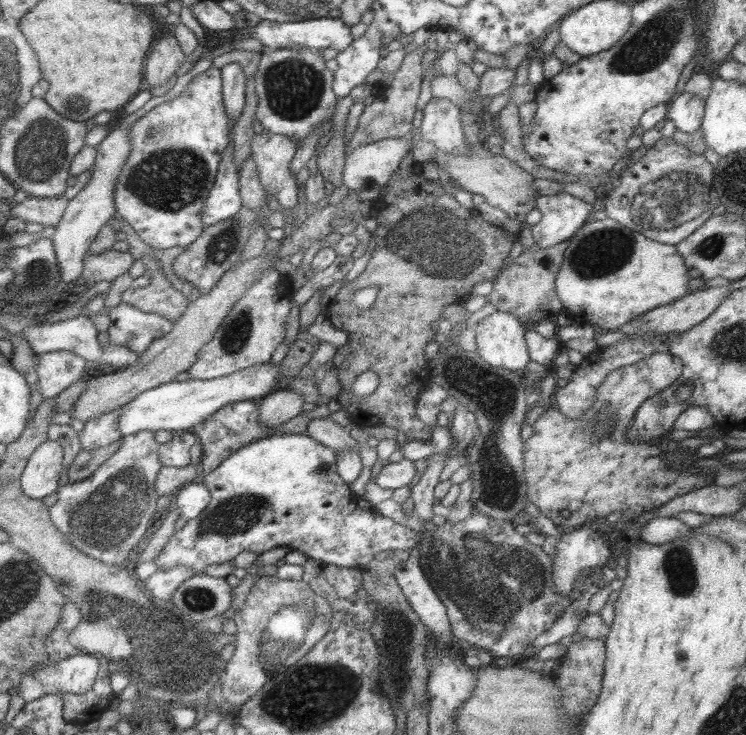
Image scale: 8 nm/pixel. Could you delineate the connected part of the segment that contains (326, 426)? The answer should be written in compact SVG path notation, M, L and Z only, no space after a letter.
M329 417L311 419L303 433L334 451L353 449L359 454L355 441L348 433L348 428L337 425Z

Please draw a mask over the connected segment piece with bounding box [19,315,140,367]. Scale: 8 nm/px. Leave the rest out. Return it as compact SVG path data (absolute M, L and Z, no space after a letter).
M83 315L57 322L42 323L40 325L27 327L19 334L36 355L49 351L62 350L68 354L84 358L87 363L113 364L119 367L126 367L133 364L140 353L126 346L119 346L114 342L110 342L110 340L108 344L101 344L97 340L96 336L98 332L95 330L93 322L88 316Z

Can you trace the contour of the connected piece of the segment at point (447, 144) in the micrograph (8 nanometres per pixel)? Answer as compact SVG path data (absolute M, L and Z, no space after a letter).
M431 97L422 109L423 119L418 127L421 140L432 142L437 152L452 155L470 153L464 142L457 105L445 98Z

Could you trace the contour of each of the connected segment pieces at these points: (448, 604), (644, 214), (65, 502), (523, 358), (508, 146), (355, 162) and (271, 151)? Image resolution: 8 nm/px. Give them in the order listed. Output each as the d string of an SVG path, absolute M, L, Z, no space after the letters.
M473 511L461 522L449 524L445 521L434 533L421 530L421 540L416 543L421 572L445 606L453 636L468 642L473 651L487 651L499 662L531 646L533 640L545 632L571 602L555 592L552 558L540 546L517 534L513 530L514 524Z
M661 137L635 163L622 170L619 185L606 193L602 214L628 229L639 229L648 239L661 244L675 245L699 228L721 203L717 192L709 186L713 176L714 170L703 157L703 153L694 153L686 146L677 144L671 137Z
M138 430L124 434L122 441L110 458L107 458L91 476L77 482L67 483L57 490L55 504L48 508L53 527L79 552L111 566L127 565L130 551L143 538L144 532L158 517L156 510L158 495L154 490L155 478L162 468L158 459L159 443L153 438L153 431Z
M495 311L473 325L479 358L493 368L521 370L530 362L525 329L512 314Z
M510 100L497 116L499 124L497 132L503 136L502 155L517 166L520 166L534 178L547 178L547 180L557 183L579 182L575 175L554 170L544 170L543 166L524 151L524 131L520 126L517 108L518 106Z
M409 136L403 138L383 138L363 146L358 146L344 157L342 184L349 191L355 191L362 200L375 200L381 185L387 184L389 177L397 171L397 166L405 154L413 148Z
M262 132L253 134L249 159L256 162L260 185L270 196L275 197L283 209L297 204L295 174L288 169L298 142L289 137Z

